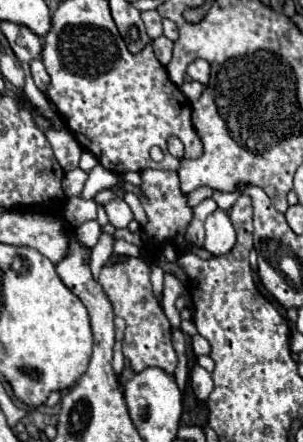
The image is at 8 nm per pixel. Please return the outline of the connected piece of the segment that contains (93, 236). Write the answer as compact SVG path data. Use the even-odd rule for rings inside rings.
M87 220L87 222L81 224L79 228L75 228L75 234L79 236L81 244L85 244L85 246L91 248L91 246L97 244L97 238L99 238L99 234L101 234L101 226L99 226L97 220Z

